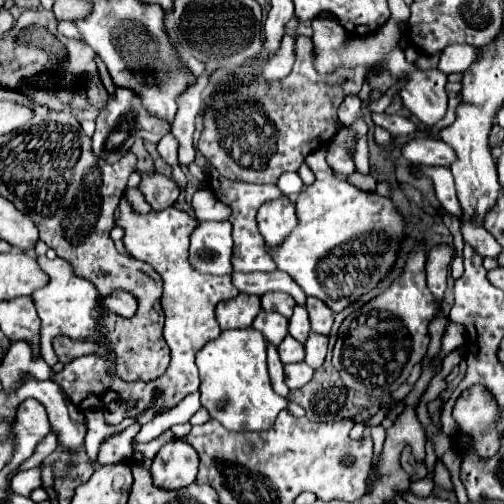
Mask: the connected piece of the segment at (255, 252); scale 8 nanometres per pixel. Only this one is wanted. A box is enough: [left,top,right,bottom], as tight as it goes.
[206,164,282,272]

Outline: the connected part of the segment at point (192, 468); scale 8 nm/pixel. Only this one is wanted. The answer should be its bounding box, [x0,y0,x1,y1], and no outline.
[152,440,200,490]

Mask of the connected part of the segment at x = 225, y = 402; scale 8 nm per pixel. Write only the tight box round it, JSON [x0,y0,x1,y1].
[196,328,288,430]

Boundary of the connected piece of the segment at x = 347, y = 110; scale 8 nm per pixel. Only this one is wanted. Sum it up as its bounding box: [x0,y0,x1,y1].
[338,94,362,126]

